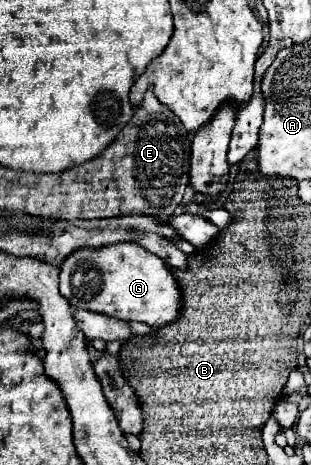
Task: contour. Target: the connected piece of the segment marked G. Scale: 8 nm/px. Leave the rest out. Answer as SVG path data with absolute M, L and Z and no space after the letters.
M109 244L107 248L79 248L61 264L61 294L73 308L101 312L119 320L137 320L153 328L179 318L181 292L165 262L139 244Z

